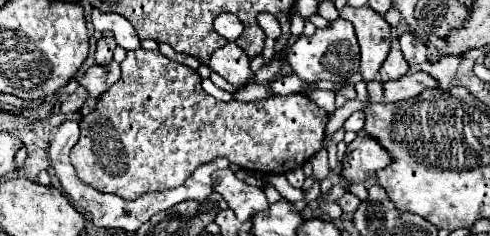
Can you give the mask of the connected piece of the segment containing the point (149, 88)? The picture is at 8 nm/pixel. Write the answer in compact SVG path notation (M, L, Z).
M130 50L120 68L120 80L112 84L98 98L94 110L82 118L80 140L70 154L78 178L100 192L112 192L124 200L136 200L146 192L176 188L198 166L218 156L252 172L286 174L308 162L322 148L328 114L304 94L270 96L254 102L220 102L202 90L200 78L194 70L168 60L160 50Z

